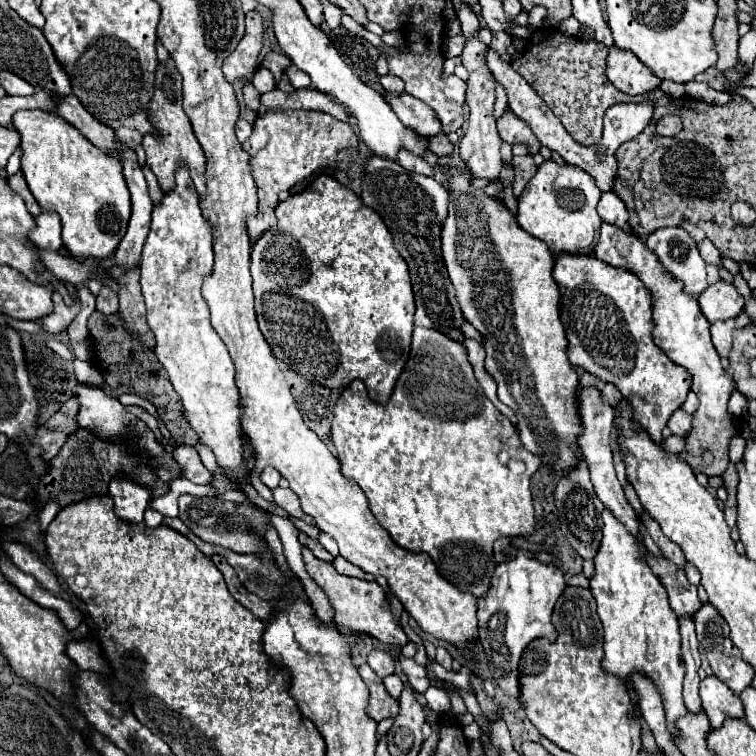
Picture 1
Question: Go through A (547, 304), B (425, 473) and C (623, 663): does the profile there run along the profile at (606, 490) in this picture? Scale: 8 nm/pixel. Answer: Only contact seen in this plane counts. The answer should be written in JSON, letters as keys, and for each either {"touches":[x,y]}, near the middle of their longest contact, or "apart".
{"A":{"touches":[581,421]},"B":"apart","C":{"touches":[622,523]}}

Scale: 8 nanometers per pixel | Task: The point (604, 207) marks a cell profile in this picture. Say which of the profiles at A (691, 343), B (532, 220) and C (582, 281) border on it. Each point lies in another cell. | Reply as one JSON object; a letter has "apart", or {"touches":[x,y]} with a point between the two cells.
{"A":{"touches":[613,224]},"B":{"touches":[597,210]},"C":"apart"}

